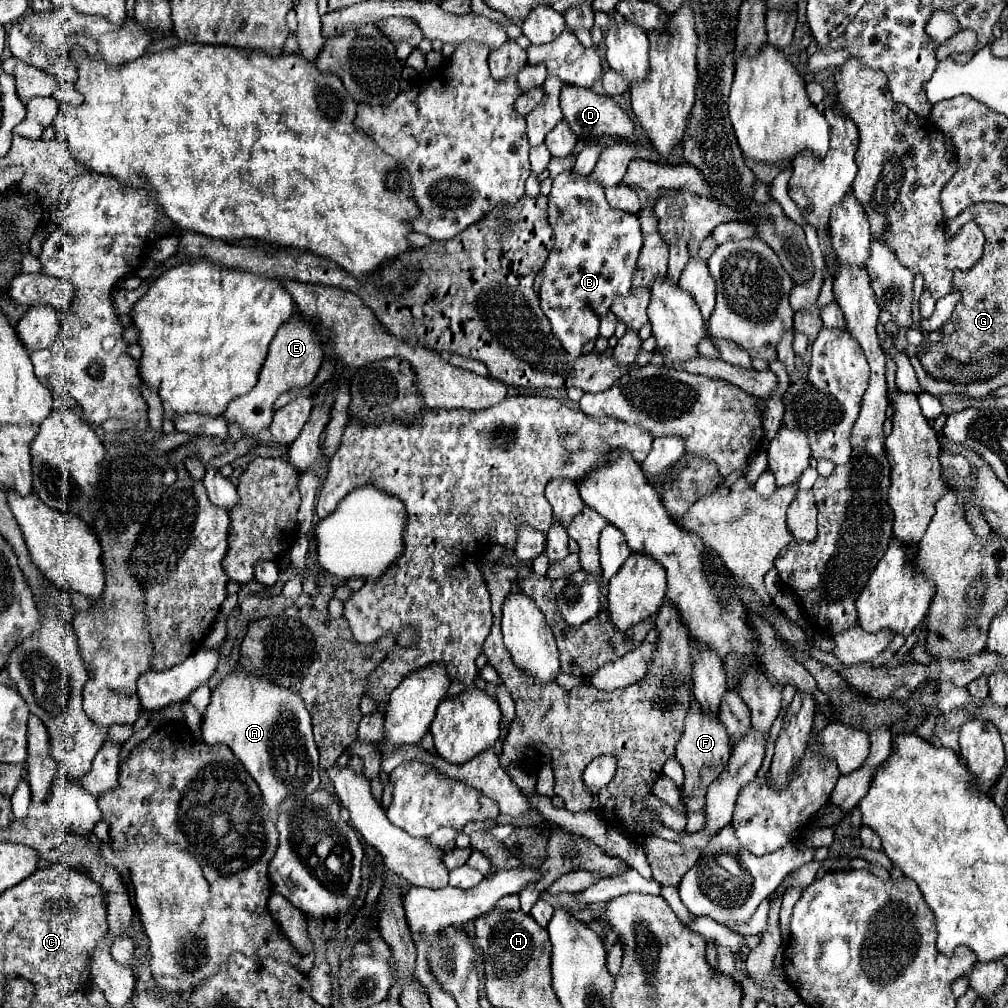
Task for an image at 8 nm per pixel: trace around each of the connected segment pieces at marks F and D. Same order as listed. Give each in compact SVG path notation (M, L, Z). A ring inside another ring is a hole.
M692 695L692 703L684 719L684 733L676 745L676 759L684 769L684 787L688 787L688 791L692 789L692 799L688 799L690 811L702 811L706 787L708 783L712 783L712 779L716 779L722 773L724 765L730 759L730 751L732 747L730 747L730 737L726 733L726 727L718 721L716 715L702 711L700 703Z
M564 85L560 93L560 107L562 107L564 119L570 123L578 139L598 139L602 135L610 135L616 139L628 139L632 135L634 123L620 109L620 105L608 95L600 95L600 93L594 93L592 89L582 89L576 85Z

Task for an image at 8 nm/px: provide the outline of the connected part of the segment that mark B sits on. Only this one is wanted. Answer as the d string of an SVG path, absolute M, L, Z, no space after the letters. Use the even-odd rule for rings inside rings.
M564 171L552 179L552 191L548 195L548 223L554 231L556 243L542 267L542 285L538 293L540 305L562 347L572 357L580 357L584 343L598 337L598 316L608 313L614 295L626 295L630 291L632 271L636 269L636 259L642 247L640 223L636 215L616 211L604 197L604 187L600 187L598 181L592 181L588 175L574 175L572 171Z

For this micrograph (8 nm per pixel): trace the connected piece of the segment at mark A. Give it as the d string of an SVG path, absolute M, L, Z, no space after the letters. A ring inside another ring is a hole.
M246 667L226 675L212 691L210 703L202 715L202 737L208 745L224 743L232 749L258 783L272 821L278 819L284 799L304 799L320 785L318 749L314 745L310 713L304 701L296 691L252 675Z

